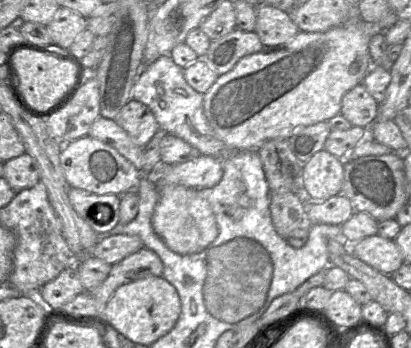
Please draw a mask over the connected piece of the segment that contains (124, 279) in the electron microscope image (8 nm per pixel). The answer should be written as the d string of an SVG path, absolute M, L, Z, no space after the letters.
M141 250L127 256L112 265L105 281L94 290L84 290L91 294L99 303L106 304L115 290L121 285L148 276L162 276L163 263L152 250Z

